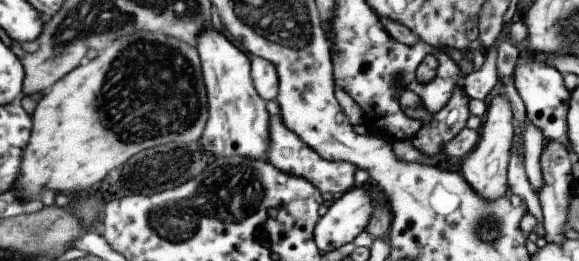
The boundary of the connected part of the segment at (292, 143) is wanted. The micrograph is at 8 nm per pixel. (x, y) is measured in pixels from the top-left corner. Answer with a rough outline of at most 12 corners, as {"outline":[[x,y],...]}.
{"outline":[[270,116],[266,160],[321,193],[355,186],[346,161],[322,159]]}

